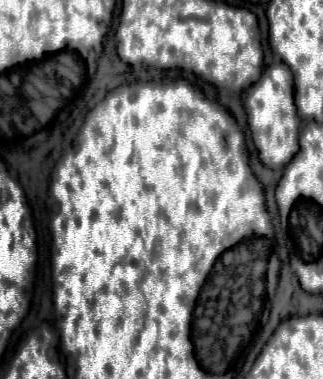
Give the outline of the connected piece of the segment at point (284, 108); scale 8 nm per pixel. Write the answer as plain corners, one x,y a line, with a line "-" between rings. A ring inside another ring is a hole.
277,62
269,66
259,82
255,82
247,90
245,98
245,112
247,112
247,124
253,136
253,144
259,152
259,160
267,168
285,168
293,158
295,152
299,152
297,134
299,134
299,116
293,102
293,82
291,82
291,70

